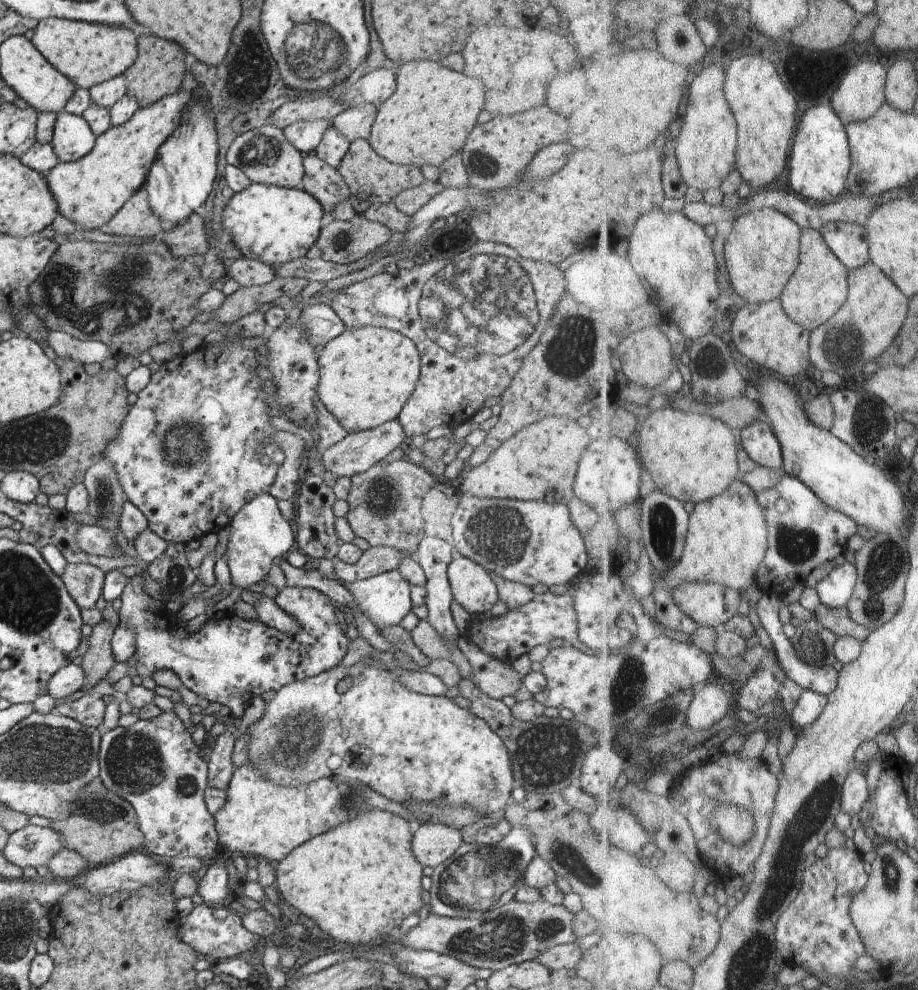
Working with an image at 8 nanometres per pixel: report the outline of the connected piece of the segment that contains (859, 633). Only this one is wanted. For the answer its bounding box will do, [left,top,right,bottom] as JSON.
[815,603,874,642]

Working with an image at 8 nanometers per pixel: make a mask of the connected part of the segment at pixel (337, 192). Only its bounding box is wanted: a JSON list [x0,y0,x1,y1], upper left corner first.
[303,154,353,226]

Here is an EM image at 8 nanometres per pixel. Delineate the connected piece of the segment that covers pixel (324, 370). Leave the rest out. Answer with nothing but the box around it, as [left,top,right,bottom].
[317,326,420,432]

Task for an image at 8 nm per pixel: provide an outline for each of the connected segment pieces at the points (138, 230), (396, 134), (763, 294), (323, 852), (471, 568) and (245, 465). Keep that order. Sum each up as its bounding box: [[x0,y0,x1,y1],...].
[[99,186,162,240],[368,60,485,167],[726,207,805,303],[274,808,424,950],[447,558,499,615],[105,338,285,545]]

